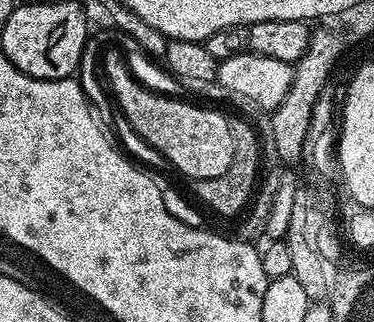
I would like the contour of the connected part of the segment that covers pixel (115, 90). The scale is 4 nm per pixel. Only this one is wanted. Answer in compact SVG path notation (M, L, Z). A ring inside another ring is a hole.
M106 50L104 59L105 75L109 78L108 90L116 106L121 106L130 129L147 146L154 147L175 170L182 171L189 181L219 177L219 173L227 173L227 165L231 165L233 156L233 134L226 116L221 116L209 107L184 103L181 97L158 94L154 88L140 83L132 75L120 50Z

